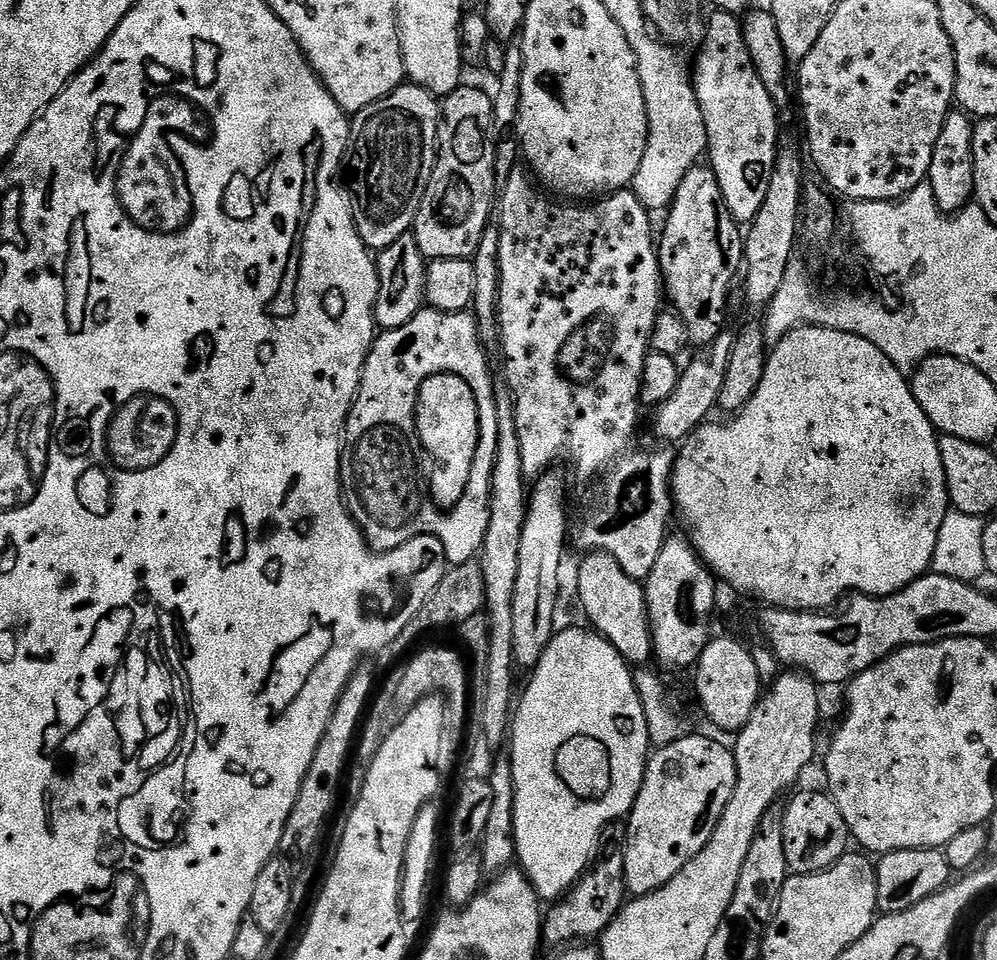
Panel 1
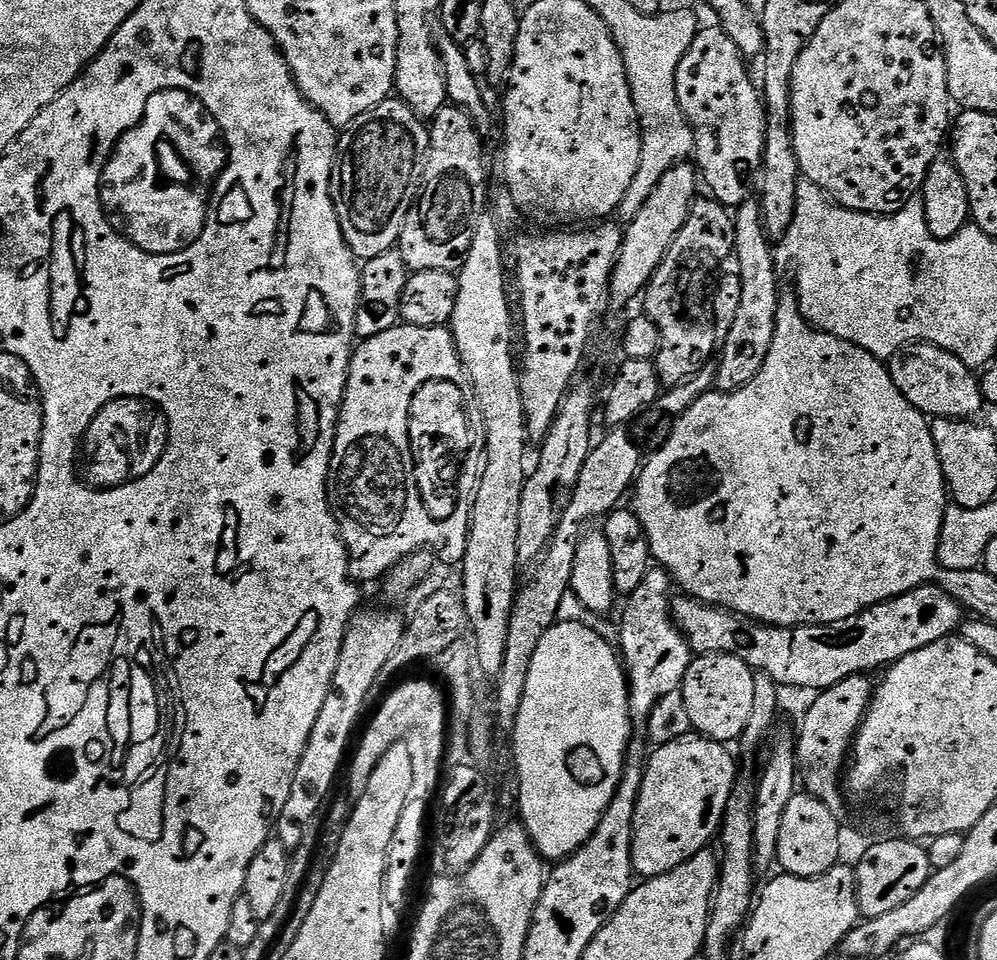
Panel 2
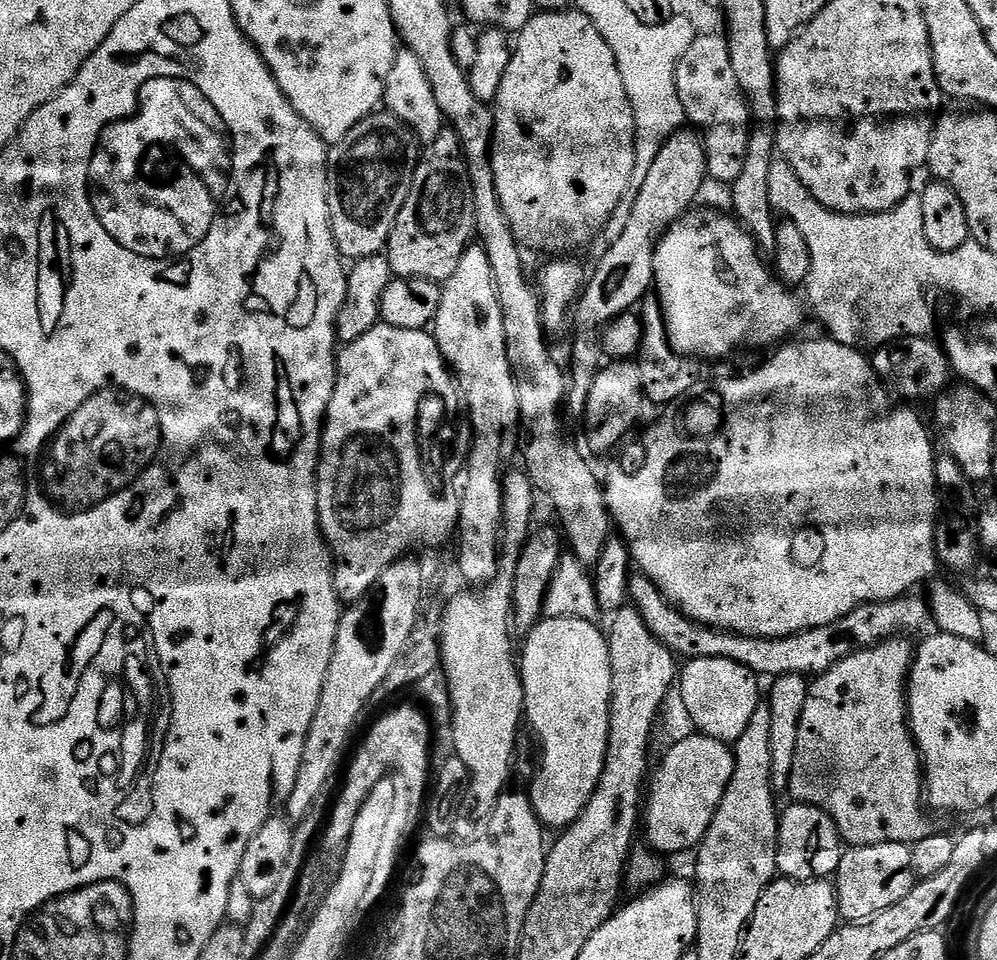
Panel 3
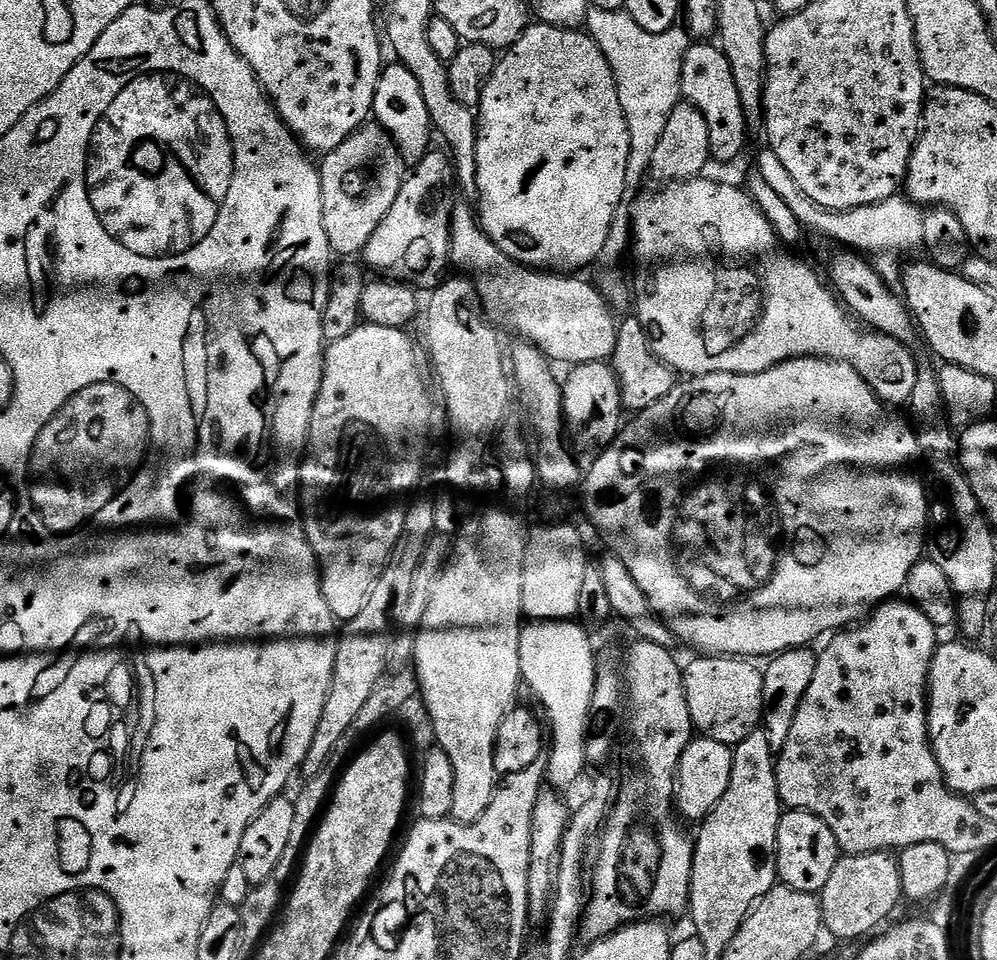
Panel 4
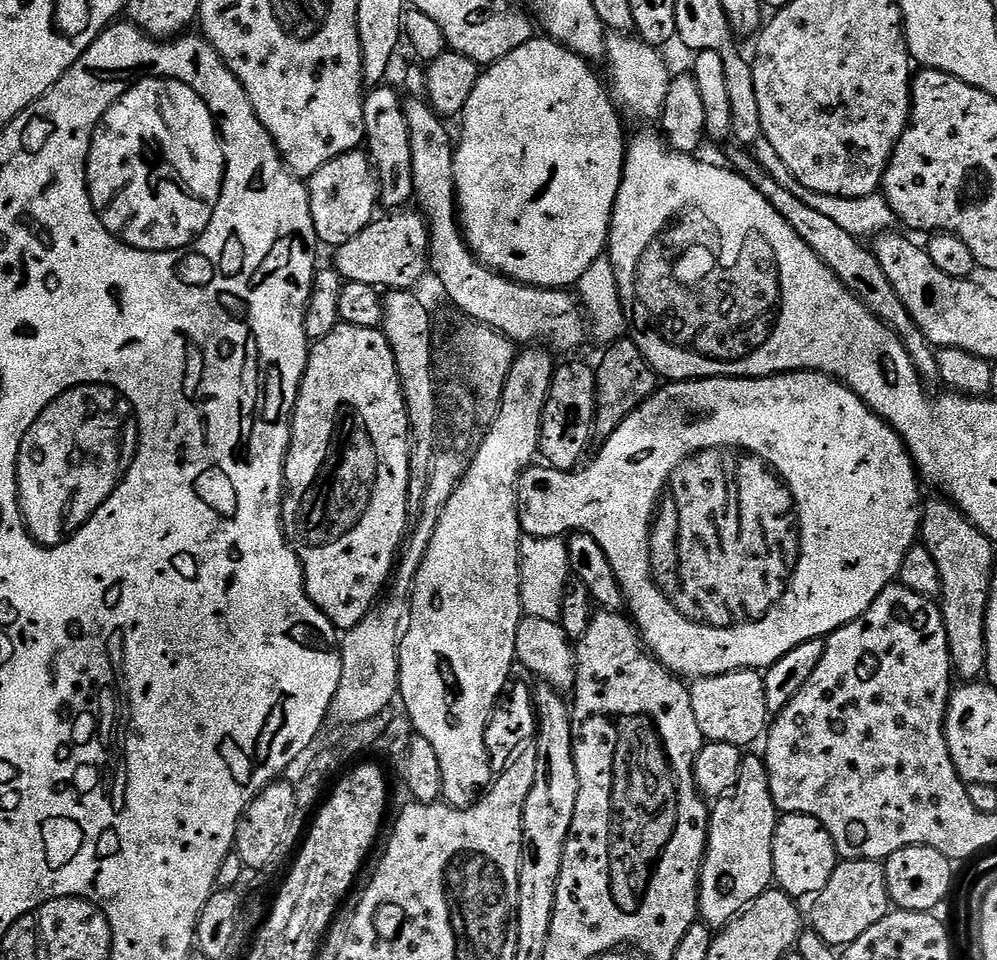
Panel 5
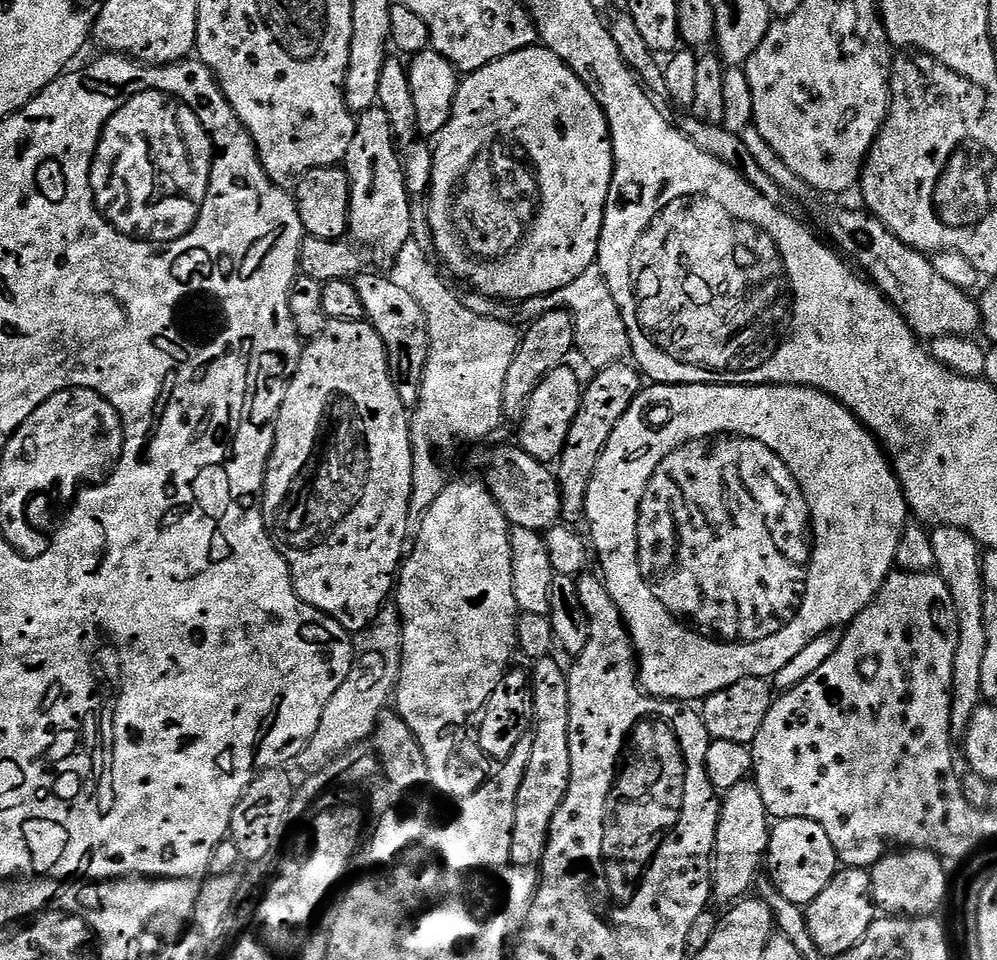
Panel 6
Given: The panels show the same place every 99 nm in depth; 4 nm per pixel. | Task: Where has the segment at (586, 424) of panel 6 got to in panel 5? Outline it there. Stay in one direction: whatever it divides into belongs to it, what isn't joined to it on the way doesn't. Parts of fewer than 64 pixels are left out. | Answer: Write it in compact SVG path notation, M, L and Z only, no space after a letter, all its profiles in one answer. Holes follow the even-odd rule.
M625 338L616 340L603 349L604 357L600 365L595 365L596 373L596 427L595 435L607 438L641 404L651 396L658 387L658 377L655 370L646 362L642 350L631 340Z

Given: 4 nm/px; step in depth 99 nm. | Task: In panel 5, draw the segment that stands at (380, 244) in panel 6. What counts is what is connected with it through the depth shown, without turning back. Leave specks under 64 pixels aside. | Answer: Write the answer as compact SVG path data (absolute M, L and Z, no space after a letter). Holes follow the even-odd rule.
M376 86L364 98L364 138L366 151L378 181L378 200L388 210L400 210L413 199L410 134L404 117L402 96L389 86Z

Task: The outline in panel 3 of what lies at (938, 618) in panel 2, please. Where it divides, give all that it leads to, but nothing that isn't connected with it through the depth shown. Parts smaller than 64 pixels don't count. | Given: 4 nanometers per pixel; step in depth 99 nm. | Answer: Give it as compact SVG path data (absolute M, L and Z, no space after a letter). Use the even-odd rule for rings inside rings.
M636 574L629 579L628 582L628 598L631 607L638 610L638 614L642 614L642 622L646 622L646 626L650 630L650 634L654 634L654 638L658 638L658 642L662 642L662 646L666 646L671 652L674 653L681 661L687 662L689 660L697 660L698 658L730 658L730 662L738 662L742 666L746 666L751 672L756 673L757 677L765 678L775 678L777 676L802 676L805 678L815 678L820 676L826 670L830 670L830 666L834 666L838 662L842 662L842 658L850 658L850 654L855 652L861 652L867 648L872 648L875 644L880 644L883 640L890 640L893 638L903 637L905 634L912 634L908 632L920 632L924 627L929 627L930 624L930 613L928 610L928 601L923 595L916 596L920 594L909 594L907 596L900 596L897 600L881 600L879 604L863 604L858 606L850 614L846 614L846 618L842 618L838 622L834 622L830 626L818 626L817 628L811 628L805 632L799 632L793 636L783 636L782 638L762 638L761 636L741 636L734 632L726 632L723 628L707 628L706 625L700 624L696 620L691 620L689 616L683 616L683 614L677 610L676 605L672 604L668 599L665 598L663 594L658 590L658 586L655 584L650 577L643 574Z

